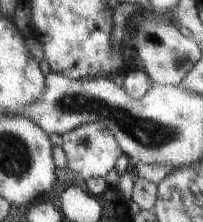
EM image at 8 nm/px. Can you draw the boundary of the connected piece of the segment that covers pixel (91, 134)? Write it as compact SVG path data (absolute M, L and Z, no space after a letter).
M99 121L86 123L86 125L66 131L62 134L62 145L60 147L66 155L67 167L76 174L78 179L85 182L92 178L106 178L106 175L116 167L120 155L124 154L114 139L114 135Z

